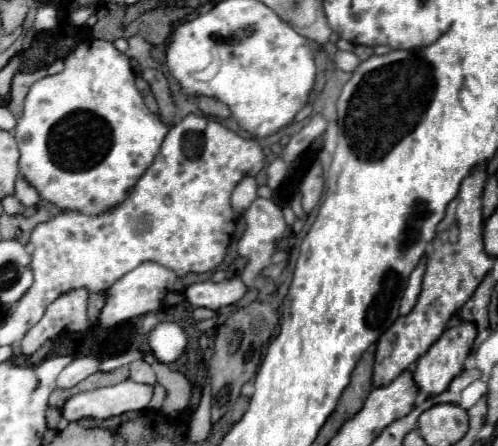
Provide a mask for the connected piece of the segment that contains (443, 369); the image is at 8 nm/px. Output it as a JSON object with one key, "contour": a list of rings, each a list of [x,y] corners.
{"contour":[[[457,322],[457,324],[453,324],[451,328],[447,328],[441,334],[441,338],[415,364],[413,380],[415,380],[415,384],[419,388],[419,392],[423,392],[427,396],[437,396],[437,394],[441,394],[441,392],[447,390],[449,382],[463,370],[463,362],[465,362],[465,358],[471,352],[475,334],[477,334],[477,330],[469,322]]]}

